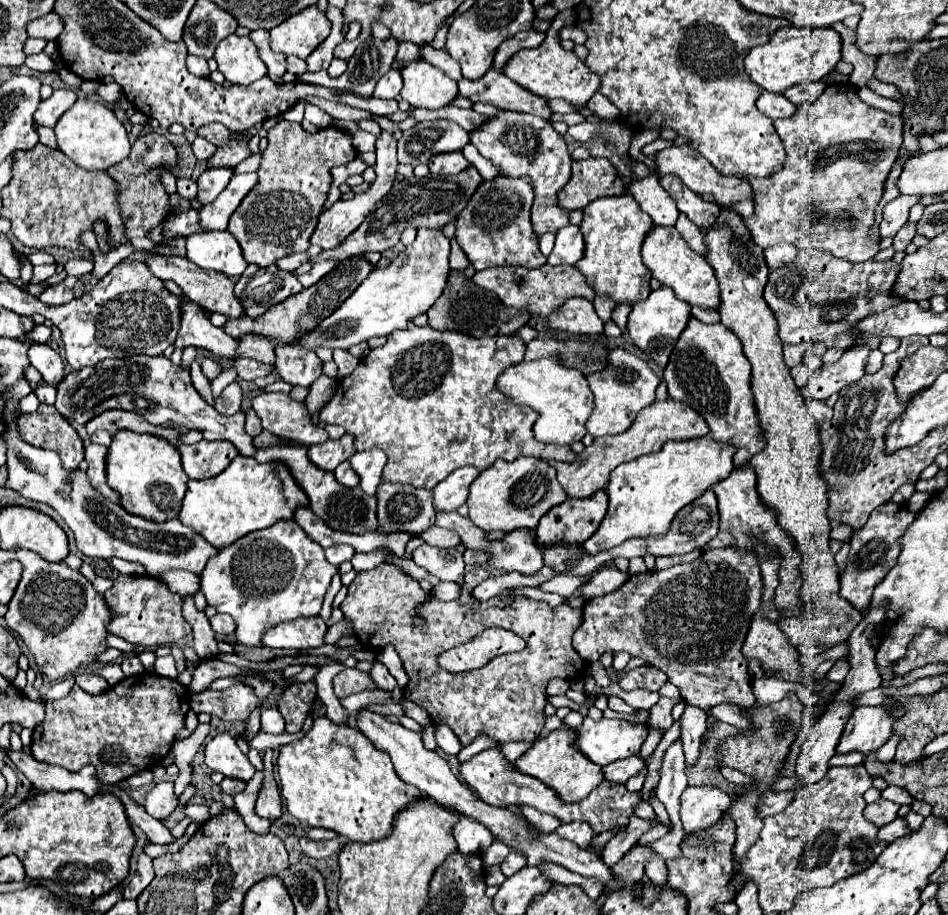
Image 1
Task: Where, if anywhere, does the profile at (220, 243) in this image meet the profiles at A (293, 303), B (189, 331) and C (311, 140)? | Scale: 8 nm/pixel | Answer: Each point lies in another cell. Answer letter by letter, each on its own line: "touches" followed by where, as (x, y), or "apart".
A: apart
B: apart
C: touches (238, 244)

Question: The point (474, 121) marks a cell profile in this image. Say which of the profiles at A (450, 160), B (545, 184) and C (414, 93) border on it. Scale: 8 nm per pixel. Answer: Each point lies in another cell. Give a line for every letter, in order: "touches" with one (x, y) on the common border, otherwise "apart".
A: apart
B: touches (480, 125)
C: touches (432, 109)

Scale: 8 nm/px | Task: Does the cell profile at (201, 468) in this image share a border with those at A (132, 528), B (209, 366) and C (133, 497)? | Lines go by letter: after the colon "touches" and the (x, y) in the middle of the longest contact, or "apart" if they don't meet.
A: apart
B: apart
C: touches (181, 463)

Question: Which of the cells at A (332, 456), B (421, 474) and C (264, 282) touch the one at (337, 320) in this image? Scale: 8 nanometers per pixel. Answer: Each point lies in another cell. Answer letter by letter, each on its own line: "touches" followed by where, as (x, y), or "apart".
A: apart
B: touches (401, 329)
C: apart

